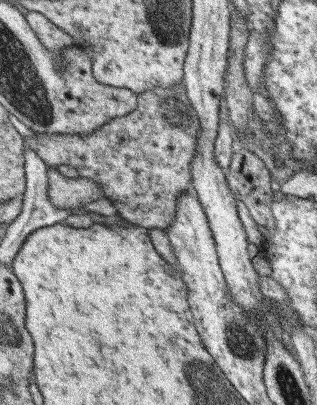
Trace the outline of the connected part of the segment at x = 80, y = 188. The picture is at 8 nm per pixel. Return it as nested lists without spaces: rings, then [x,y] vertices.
[[[46,166],[48,196],[51,205],[59,210],[81,209],[85,204],[104,197],[98,182],[87,178],[68,178],[55,167]]]

